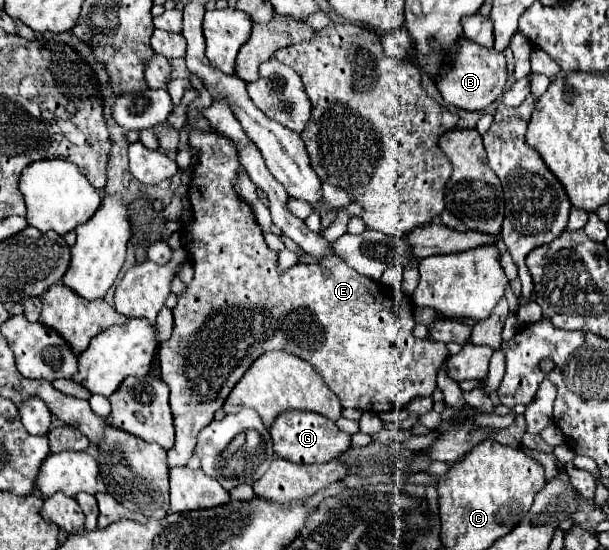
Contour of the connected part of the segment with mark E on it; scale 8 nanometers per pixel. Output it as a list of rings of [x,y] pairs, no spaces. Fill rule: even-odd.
[[[190,131],[190,147],[200,151],[200,159],[188,187],[194,223],[188,225],[188,229],[182,229],[182,237],[194,261],[194,279],[178,297],[178,305],[172,311],[172,337],[158,347],[158,363],[162,381],[170,387],[170,407],[176,429],[176,443],[168,449],[168,467],[172,469],[188,463],[198,431],[212,421],[214,413],[222,407],[224,399],[252,361],[266,351],[286,349],[288,353],[308,361],[328,389],[336,393],[342,407],[386,413],[404,409],[414,397],[432,395],[436,389],[436,373],[446,361],[448,349],[442,343],[430,339],[422,341],[412,335],[412,301],[408,301],[400,291],[396,291],[394,297],[394,291],[388,285],[380,283],[378,287],[378,283],[358,275],[358,271],[348,267],[340,257],[330,257],[312,265],[296,263],[292,269],[278,275],[276,251],[268,249],[260,227],[254,223],[252,209],[244,205],[234,189],[236,177],[244,171],[238,163],[236,147],[214,131]]]

